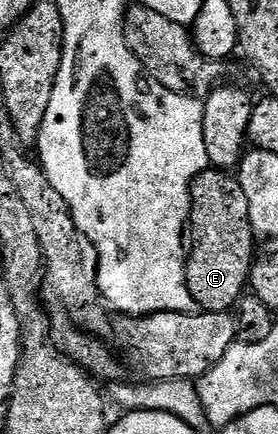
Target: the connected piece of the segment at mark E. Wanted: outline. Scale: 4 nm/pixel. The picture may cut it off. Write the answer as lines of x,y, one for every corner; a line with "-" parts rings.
206,169
201,175
193,178
193,184
189,186
189,221
187,224
187,258
185,260
185,280
187,281
187,289
191,293
191,297
197,302
198,308
203,311
228,311
232,312
236,308
237,302
241,296
246,294
249,286
249,274
253,268
253,260
255,258
255,250
253,251
253,243
255,244
255,236
253,234
253,226
249,220
249,206
247,205
247,193
243,193
243,185
240,178
236,174
228,171
218,171
216,169

